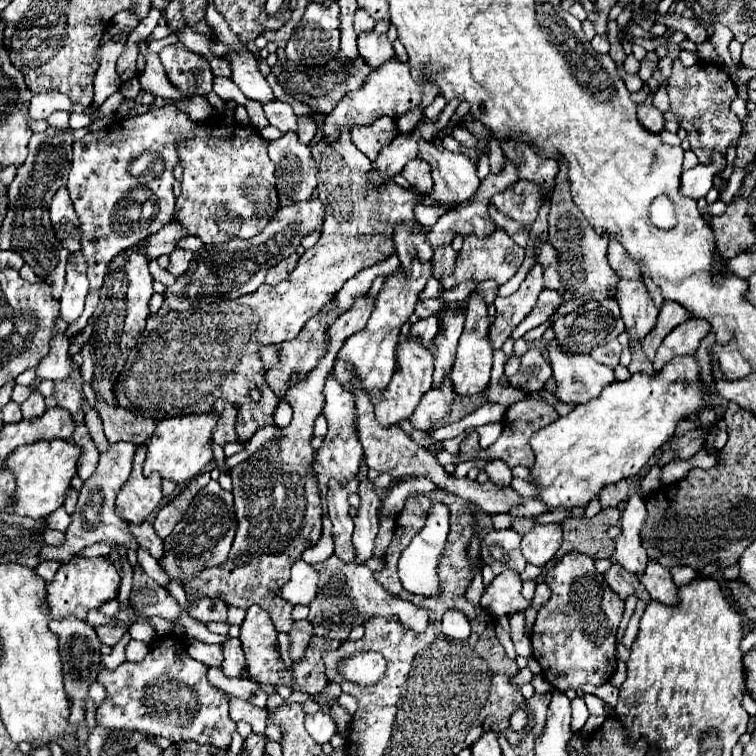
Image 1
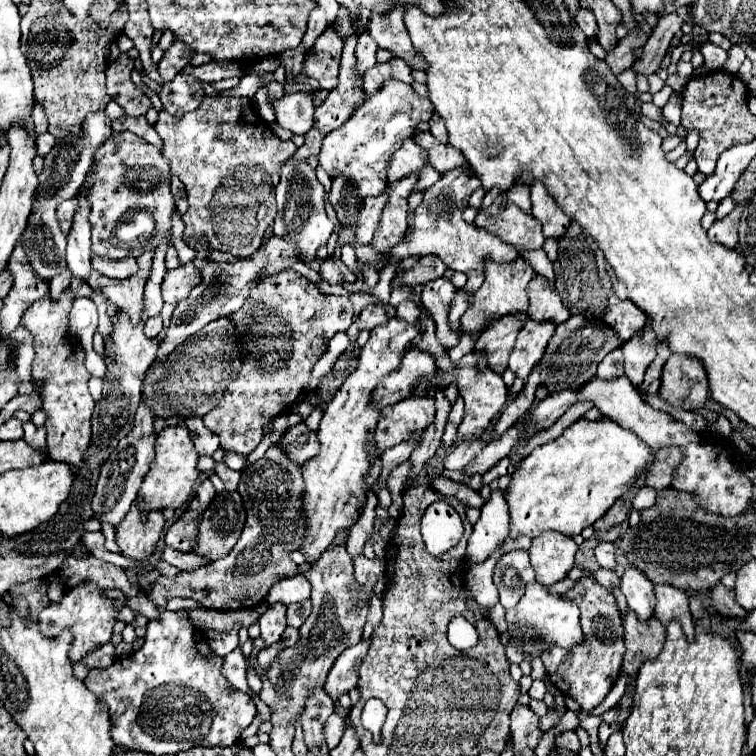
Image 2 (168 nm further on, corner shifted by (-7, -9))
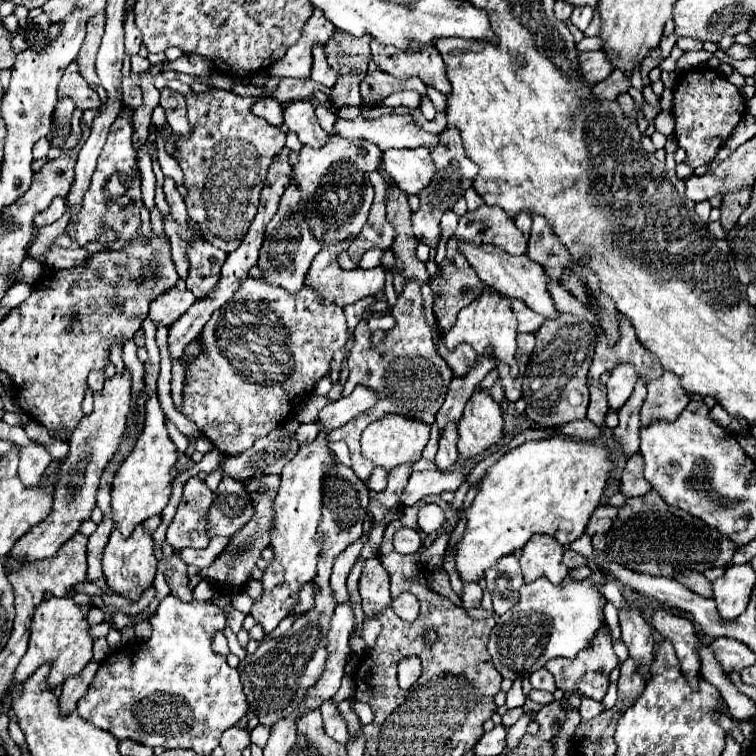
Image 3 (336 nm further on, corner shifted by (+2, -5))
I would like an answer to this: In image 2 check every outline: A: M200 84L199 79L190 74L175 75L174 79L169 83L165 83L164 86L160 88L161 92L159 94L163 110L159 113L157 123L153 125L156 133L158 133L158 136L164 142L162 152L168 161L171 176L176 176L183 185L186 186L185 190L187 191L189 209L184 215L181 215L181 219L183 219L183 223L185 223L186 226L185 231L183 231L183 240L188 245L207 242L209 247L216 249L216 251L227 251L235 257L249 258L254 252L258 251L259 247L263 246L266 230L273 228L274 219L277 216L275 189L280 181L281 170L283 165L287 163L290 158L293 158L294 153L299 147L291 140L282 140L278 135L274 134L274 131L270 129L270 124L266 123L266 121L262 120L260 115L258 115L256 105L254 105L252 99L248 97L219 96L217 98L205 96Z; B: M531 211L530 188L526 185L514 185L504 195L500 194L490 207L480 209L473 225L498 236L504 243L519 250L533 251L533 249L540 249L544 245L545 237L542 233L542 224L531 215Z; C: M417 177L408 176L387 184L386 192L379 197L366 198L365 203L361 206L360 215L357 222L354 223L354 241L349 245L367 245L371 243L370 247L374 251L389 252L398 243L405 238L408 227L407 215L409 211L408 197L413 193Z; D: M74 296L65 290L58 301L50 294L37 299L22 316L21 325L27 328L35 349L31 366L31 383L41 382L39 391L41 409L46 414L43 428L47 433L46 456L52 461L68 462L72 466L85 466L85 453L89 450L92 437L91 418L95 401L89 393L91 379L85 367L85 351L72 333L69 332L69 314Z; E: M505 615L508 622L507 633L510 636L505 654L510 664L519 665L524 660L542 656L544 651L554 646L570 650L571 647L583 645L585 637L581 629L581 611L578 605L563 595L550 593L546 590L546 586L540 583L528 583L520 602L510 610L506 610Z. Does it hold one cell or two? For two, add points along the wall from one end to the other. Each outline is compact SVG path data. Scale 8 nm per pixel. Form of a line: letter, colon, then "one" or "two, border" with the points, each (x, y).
A: two, border (205, 96), (196, 108), (186, 112), (179, 118), (163, 110)
B: two, border (504, 195), (519, 208), (530, 214)
C: two, border (386, 191), (385, 204), (381, 209), (381, 214), (373, 230), (371, 242)
D: one
E: one

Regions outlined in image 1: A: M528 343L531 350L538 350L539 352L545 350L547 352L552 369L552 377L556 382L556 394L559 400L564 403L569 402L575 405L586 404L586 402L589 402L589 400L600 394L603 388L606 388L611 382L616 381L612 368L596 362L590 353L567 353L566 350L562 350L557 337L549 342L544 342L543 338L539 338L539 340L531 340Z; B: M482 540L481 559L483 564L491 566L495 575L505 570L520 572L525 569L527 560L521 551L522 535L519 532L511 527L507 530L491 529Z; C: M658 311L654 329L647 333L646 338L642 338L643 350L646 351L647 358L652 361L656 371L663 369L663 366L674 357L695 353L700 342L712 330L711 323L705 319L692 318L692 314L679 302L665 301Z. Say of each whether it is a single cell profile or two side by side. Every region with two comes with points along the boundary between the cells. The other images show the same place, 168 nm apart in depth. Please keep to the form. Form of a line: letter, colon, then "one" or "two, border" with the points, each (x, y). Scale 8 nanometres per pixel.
A: one
B: one
C: two, border (691, 317), (676, 326), (660, 342), (652, 360)

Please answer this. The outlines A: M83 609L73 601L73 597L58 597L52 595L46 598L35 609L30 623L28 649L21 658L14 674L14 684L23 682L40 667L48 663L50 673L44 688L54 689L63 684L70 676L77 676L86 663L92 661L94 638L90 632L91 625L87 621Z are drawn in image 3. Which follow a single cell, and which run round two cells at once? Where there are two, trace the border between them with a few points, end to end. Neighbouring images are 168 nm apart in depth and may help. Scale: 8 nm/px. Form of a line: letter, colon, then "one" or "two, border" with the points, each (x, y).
A: one

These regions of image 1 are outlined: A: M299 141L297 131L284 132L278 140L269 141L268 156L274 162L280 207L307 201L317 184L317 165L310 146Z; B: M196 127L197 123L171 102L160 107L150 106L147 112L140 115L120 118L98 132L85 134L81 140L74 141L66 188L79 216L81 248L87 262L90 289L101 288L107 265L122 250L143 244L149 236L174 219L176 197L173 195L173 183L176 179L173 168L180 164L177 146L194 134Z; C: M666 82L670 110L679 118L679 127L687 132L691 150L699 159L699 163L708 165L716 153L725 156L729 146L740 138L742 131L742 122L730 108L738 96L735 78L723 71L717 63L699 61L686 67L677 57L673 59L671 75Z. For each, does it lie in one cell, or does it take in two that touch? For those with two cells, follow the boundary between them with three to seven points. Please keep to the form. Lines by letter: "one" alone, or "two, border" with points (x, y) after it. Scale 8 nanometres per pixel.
A: one
B: one
C: one

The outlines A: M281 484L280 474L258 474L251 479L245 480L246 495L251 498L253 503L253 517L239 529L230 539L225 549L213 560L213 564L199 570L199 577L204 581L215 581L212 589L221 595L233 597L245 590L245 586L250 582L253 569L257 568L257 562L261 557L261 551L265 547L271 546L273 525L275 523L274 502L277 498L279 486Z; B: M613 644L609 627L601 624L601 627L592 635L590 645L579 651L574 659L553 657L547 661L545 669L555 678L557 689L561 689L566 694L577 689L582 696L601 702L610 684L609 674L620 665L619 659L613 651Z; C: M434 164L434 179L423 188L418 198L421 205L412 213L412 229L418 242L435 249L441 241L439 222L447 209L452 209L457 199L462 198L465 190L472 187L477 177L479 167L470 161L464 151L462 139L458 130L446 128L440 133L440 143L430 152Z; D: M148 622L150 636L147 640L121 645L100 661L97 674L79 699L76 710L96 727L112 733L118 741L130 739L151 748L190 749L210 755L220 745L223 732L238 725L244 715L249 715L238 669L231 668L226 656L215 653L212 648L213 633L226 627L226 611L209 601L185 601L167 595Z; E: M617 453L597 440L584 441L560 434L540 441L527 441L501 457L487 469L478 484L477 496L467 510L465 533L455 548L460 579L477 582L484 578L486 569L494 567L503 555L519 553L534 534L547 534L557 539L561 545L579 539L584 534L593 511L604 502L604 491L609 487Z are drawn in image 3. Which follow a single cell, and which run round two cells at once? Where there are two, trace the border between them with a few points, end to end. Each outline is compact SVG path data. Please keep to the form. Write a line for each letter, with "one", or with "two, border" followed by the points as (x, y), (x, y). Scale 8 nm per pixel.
A: one
B: one
C: one
D: one
E: one

